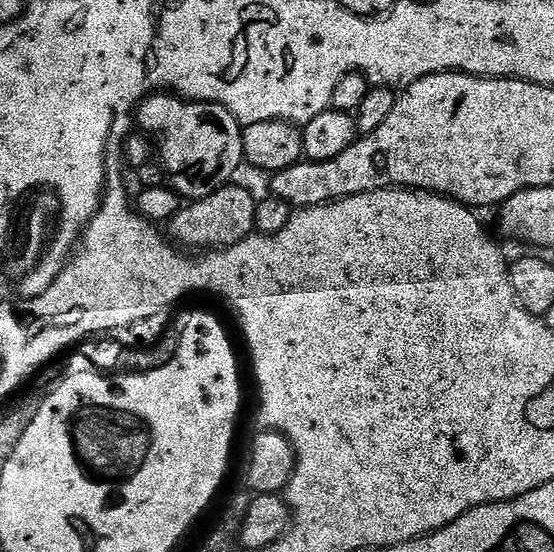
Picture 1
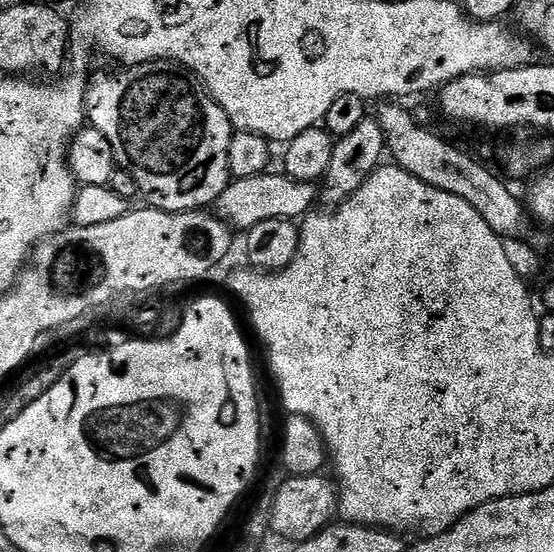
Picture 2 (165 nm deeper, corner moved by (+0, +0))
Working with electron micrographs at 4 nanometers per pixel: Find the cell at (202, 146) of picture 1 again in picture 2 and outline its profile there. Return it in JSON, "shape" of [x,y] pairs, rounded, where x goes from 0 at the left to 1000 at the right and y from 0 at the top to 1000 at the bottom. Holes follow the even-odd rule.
{"shape":[[[280,109],[269,116],[240,116],[217,129],[224,130],[164,147],[155,176],[157,223],[199,257],[213,303],[242,322],[253,355],[294,384],[357,384],[388,371],[415,332],[412,281],[422,234],[410,207],[375,172],[359,141],[321,114]]]}

